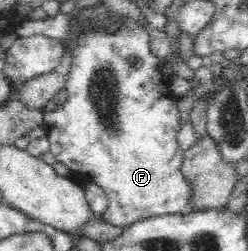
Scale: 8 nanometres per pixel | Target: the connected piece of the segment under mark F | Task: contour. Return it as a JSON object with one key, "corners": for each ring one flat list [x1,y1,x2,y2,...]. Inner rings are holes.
{"corners":[[123,18,123,24,121,24,119,32,115,32,115,34,108,34,104,30,98,30,98,28,91,30,91,32,81,34,77,38,77,42,75,42,72,57,71,70,66,79,65,89,68,92,67,101,63,105,57,105,57,109,52,112,48,112,44,107,41,110,43,121,45,121,44,129,49,139,50,152,55,156,56,161,65,164,70,172,77,172,77,174,89,176,89,182,95,183,105,191,105,194,108,196,109,206,100,218,113,226,126,227,146,218,161,215,178,215,190,210,192,186,187,180,187,177,181,172,181,165,185,158,185,150,181,149,177,142,177,133,183,123,180,120,180,112,177,106,178,98,169,89,168,78,157,69,157,66,162,61,157,59,150,50,149,31,146,28,142,28,139,24,132,22,130,19]]}

